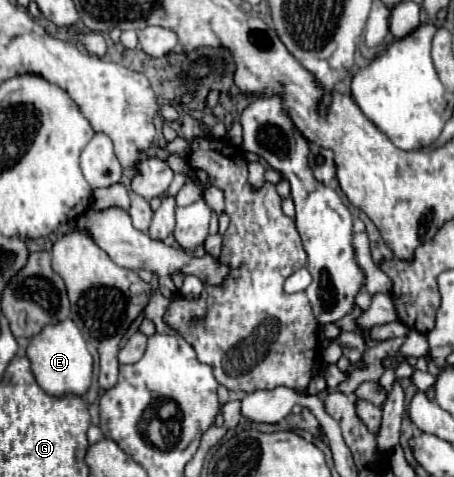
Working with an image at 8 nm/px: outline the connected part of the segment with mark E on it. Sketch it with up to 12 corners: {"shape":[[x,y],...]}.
{"shape":[[72,320],[46,326],[26,356],[50,396],[82,396],[92,356]]}

